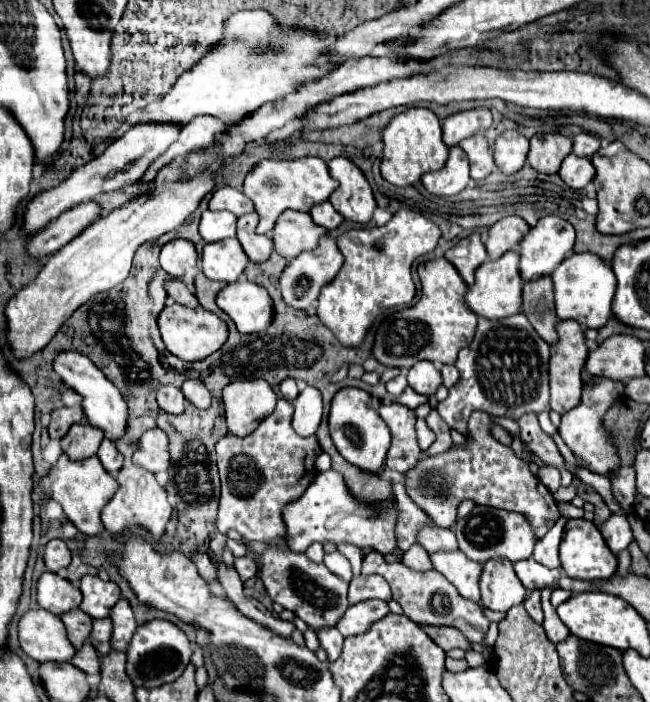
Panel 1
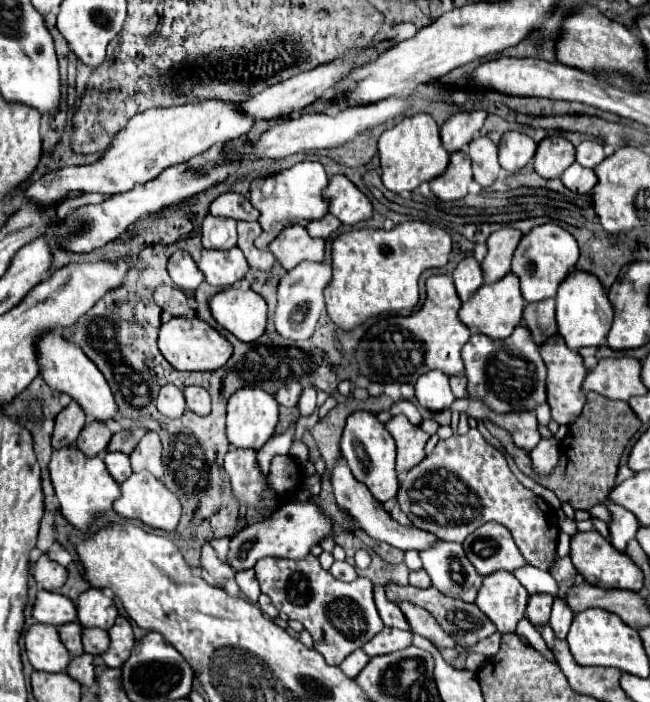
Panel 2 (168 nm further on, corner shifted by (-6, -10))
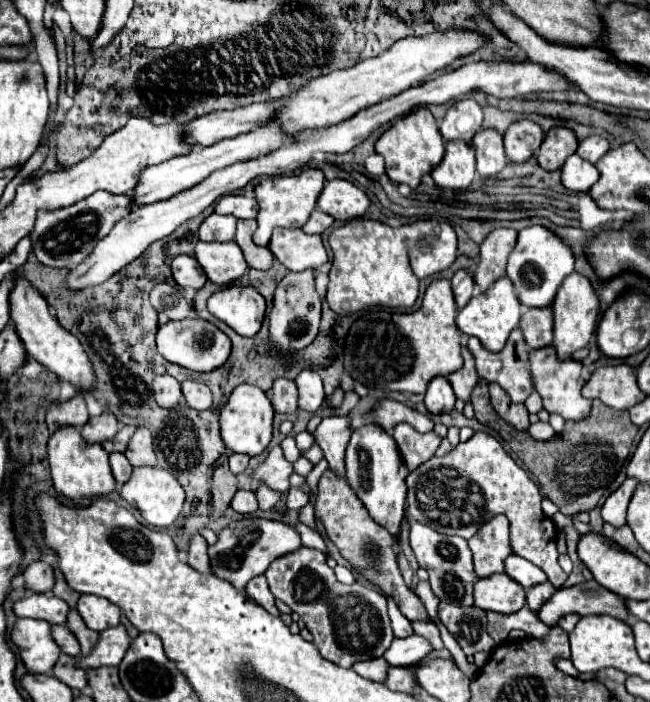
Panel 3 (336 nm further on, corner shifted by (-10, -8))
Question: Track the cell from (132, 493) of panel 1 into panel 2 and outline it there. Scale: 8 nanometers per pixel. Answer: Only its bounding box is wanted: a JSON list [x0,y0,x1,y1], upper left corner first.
[113,472,181,532]

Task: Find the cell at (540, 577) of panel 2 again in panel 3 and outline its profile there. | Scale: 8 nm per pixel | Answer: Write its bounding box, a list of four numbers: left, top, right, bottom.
[505,554,547,590]

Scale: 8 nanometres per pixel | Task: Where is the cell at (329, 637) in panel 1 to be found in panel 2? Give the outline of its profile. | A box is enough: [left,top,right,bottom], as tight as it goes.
[339,650,369,678]

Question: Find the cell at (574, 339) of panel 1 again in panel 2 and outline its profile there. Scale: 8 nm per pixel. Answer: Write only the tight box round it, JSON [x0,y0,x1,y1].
[541,334,587,424]

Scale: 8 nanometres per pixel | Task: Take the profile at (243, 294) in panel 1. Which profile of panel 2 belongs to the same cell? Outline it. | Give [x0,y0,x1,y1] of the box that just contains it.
[211,288,267,342]

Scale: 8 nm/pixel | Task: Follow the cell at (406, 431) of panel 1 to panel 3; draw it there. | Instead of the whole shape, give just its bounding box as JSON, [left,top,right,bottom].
[393,424,441,470]

